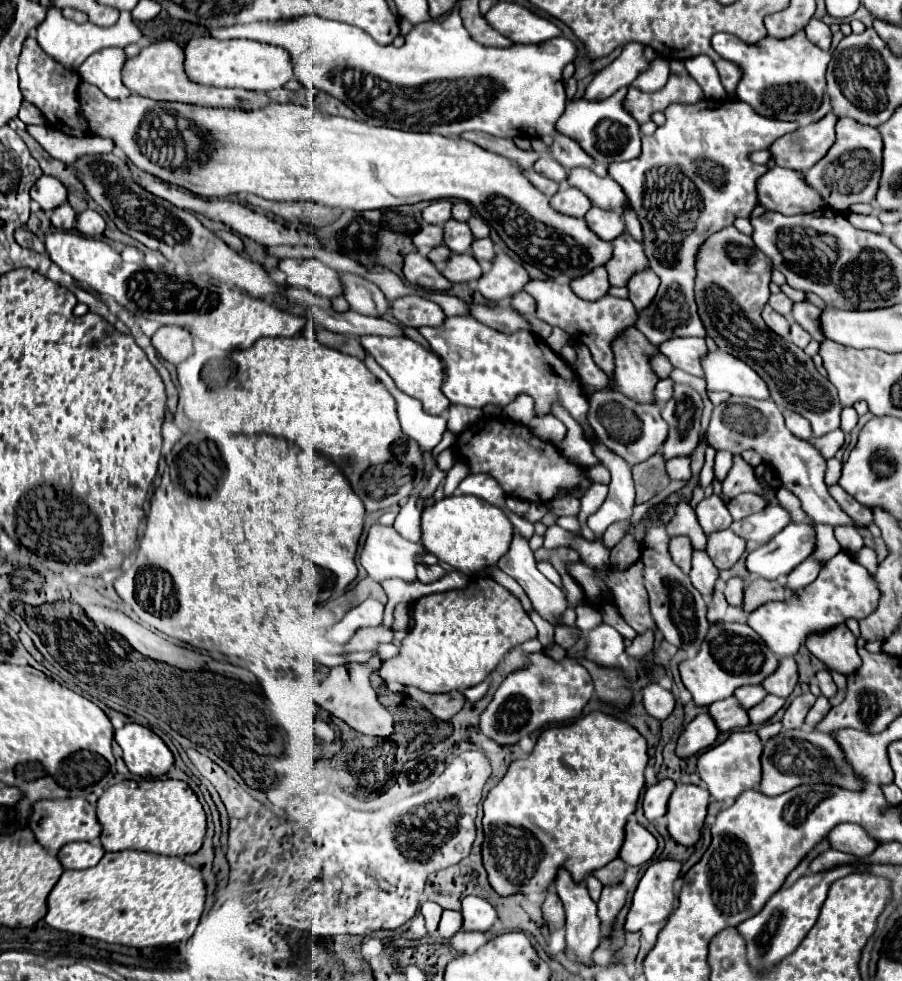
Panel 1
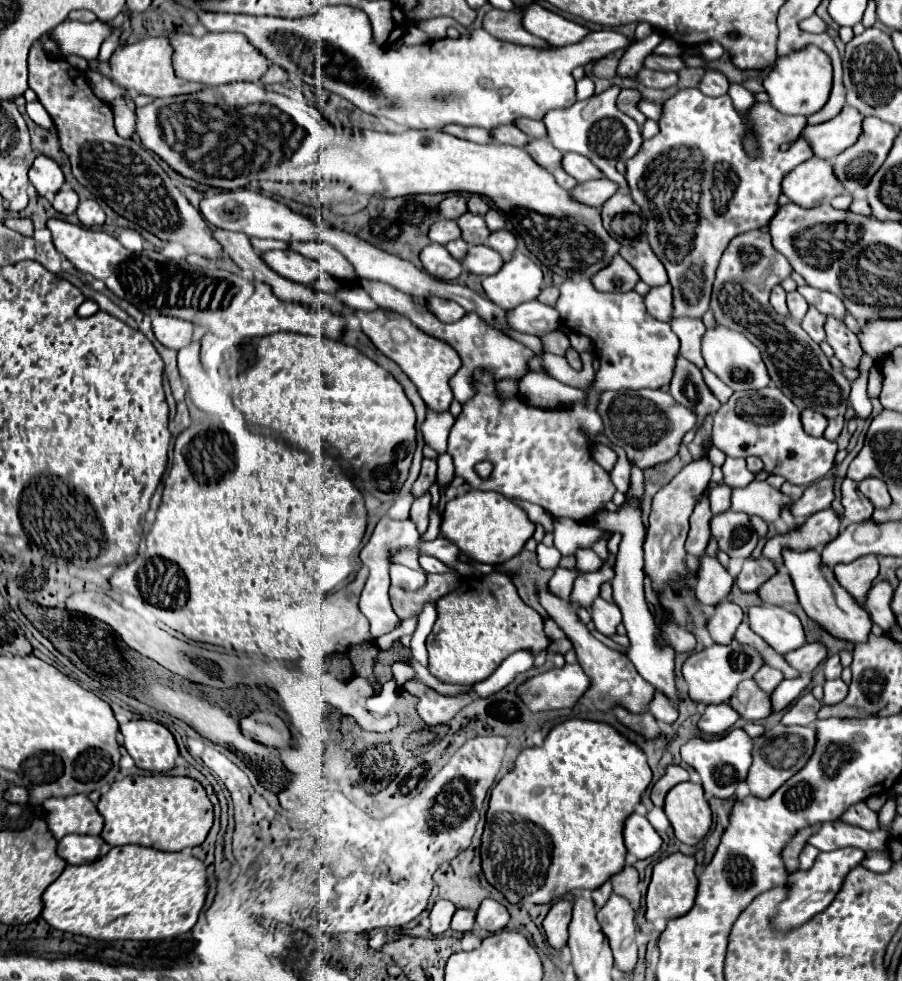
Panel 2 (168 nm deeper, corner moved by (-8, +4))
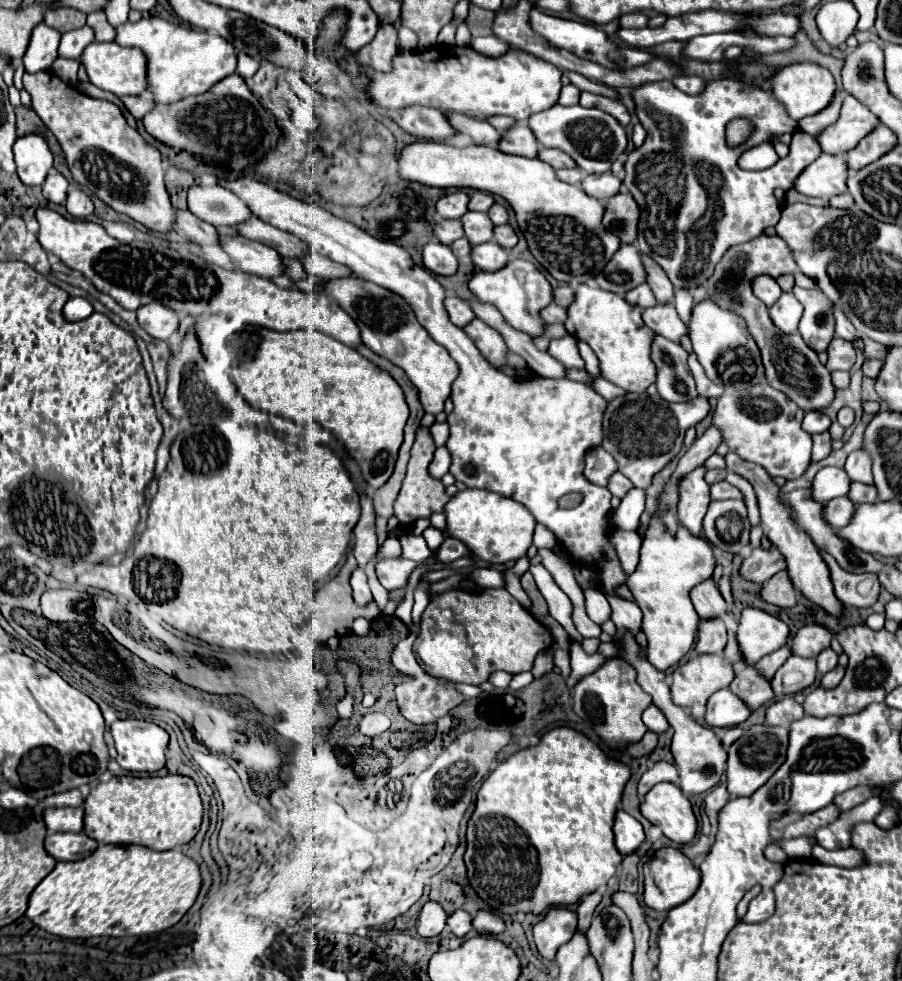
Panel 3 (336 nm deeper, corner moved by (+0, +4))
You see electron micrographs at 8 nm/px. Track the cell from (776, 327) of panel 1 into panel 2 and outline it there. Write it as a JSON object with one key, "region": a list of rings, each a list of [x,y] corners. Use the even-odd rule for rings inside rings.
{"region":[[[776,285],[776,287],[772,289],[772,293],[770,293],[770,303],[772,303],[772,307],[774,307],[780,315],[788,317],[788,307],[786,307],[786,291],[782,289],[782,285]]]}

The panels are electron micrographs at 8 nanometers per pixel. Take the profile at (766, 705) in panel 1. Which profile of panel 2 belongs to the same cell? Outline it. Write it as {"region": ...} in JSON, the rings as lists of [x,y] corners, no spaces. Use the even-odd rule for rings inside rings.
{"region":[[[796,677],[796,679],[784,679],[772,693],[772,707],[774,711],[782,711],[786,709],[794,699],[798,699],[798,695],[810,685],[810,677]]]}

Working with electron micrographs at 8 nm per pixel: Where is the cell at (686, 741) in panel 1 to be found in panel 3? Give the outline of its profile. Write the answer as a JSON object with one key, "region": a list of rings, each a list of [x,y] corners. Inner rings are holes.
{"region":[[[720,689],[708,699],[704,719],[710,727],[734,727],[746,721],[748,715],[748,707],[744,707],[744,703],[736,695],[732,695],[732,691]]]}

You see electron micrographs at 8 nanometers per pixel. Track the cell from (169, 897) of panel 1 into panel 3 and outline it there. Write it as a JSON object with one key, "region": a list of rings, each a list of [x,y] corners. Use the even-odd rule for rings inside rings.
{"region":[[[100,845],[80,861],[60,861],[32,891],[26,917],[44,931],[68,937],[152,935],[176,925],[200,891],[200,867],[180,851],[156,853],[142,845]]]}

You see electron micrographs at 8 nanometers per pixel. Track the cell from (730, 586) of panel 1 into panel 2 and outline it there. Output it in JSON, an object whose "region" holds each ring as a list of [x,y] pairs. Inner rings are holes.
{"region":[[[746,559],[744,567],[736,579],[738,587],[742,591],[758,591],[760,585],[764,585],[772,575],[776,575],[776,565],[770,559]]]}

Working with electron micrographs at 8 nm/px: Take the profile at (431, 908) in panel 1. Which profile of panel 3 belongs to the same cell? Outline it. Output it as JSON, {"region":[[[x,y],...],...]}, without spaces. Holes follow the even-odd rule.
{"region":[[[428,901],[422,907],[420,917],[418,917],[418,925],[416,925],[418,935],[420,937],[436,937],[436,935],[440,935],[444,931],[444,927],[446,927],[446,917],[448,915],[444,913],[444,909],[438,903]]]}

